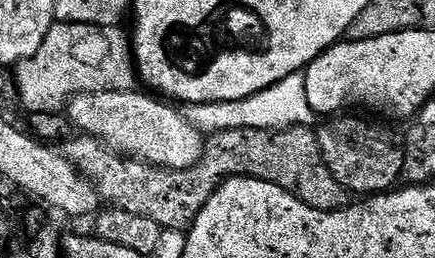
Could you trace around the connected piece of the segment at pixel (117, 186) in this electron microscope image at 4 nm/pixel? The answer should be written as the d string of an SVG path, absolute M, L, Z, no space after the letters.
M291 126L287 130L258 130L257 128L237 128L226 130L220 134L210 135L209 152L197 164L184 170L167 170L164 166L152 166L150 162L128 160L114 150L108 150L102 142L86 136L75 136L66 143L67 159L84 177L90 179L96 189L111 202L116 210L133 212L137 216L149 216L149 220L157 220L164 230L177 229L184 232L190 230L197 220L201 208L209 204L209 200L223 183L231 178L256 178L269 184L277 184L277 188L285 188L297 200L309 204L318 210L341 210L352 205L353 198L344 186L333 176L333 172L325 164L323 153L319 147L318 133L311 126Z

